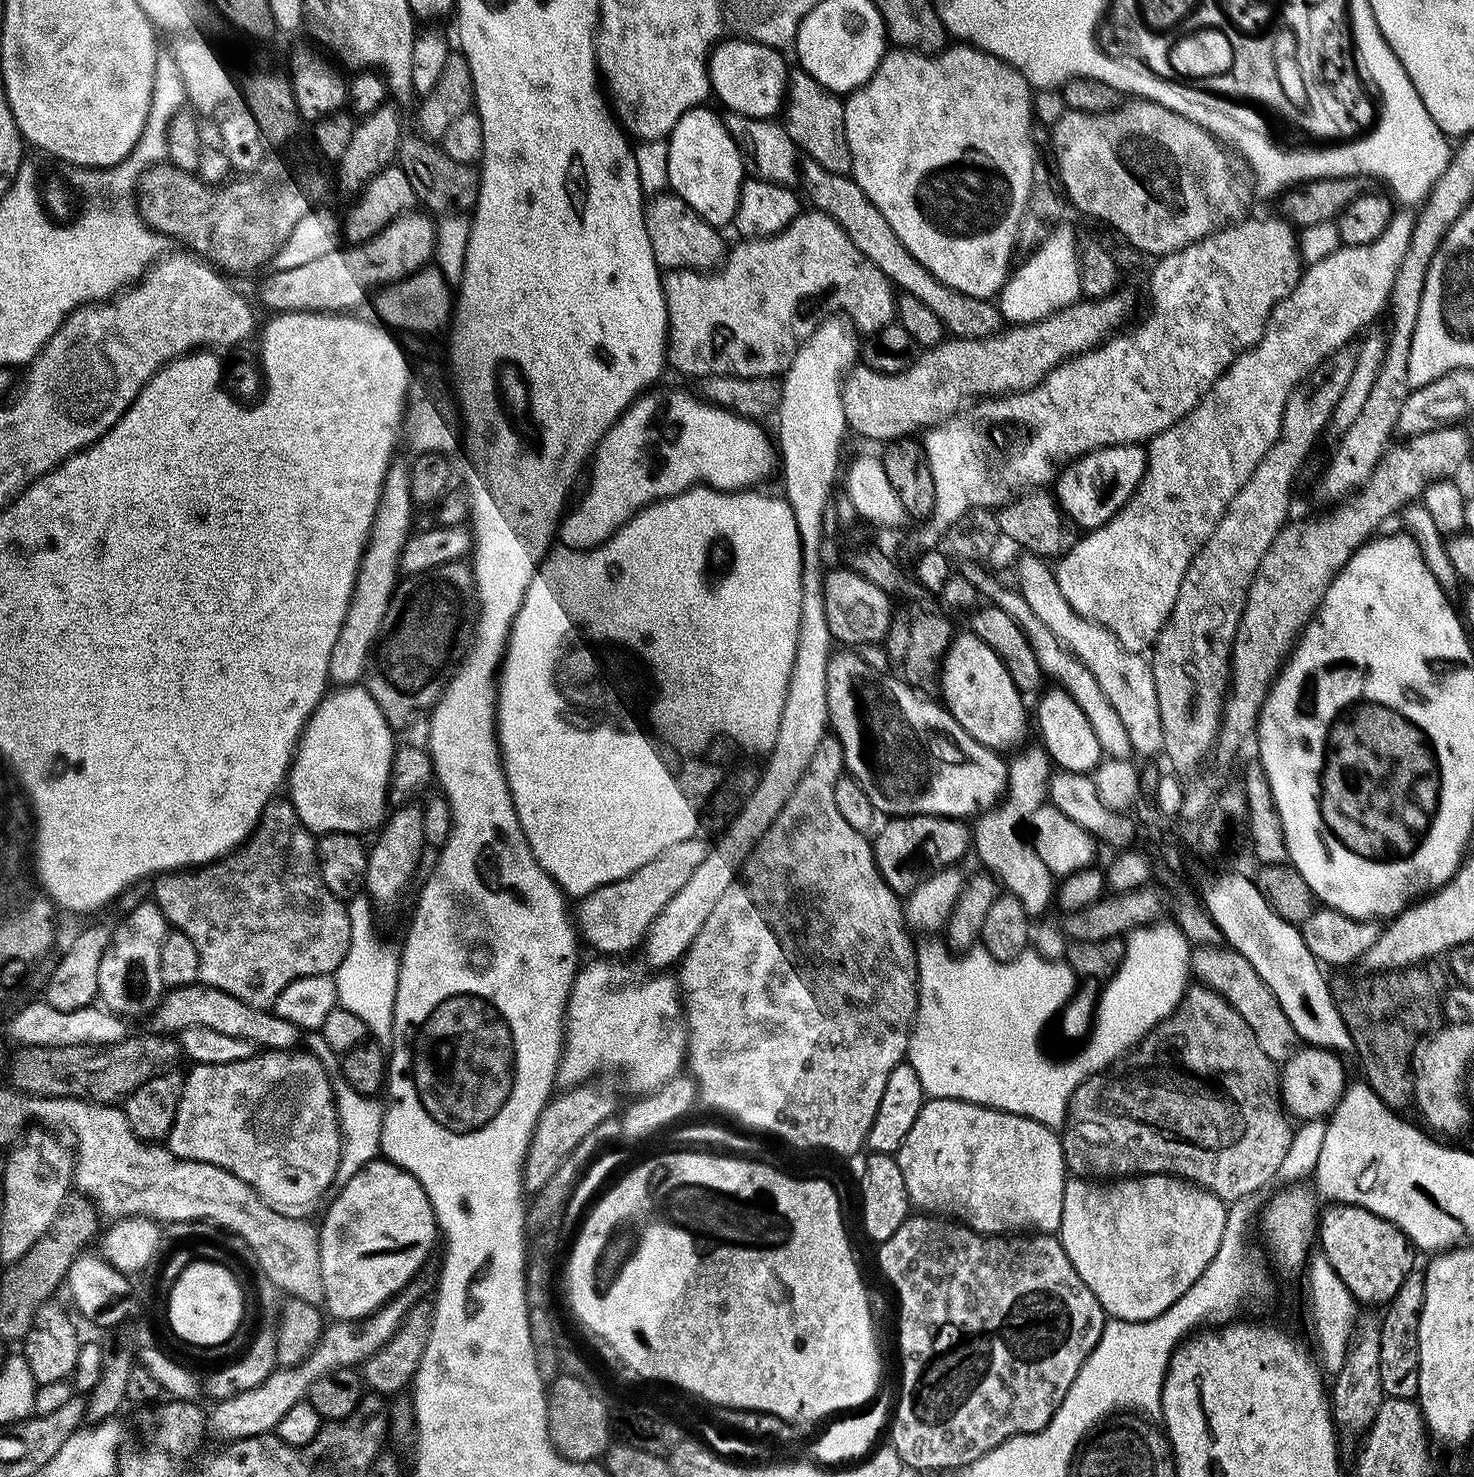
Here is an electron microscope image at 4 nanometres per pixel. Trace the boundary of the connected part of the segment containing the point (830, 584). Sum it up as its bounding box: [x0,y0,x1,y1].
[824,566,894,646]

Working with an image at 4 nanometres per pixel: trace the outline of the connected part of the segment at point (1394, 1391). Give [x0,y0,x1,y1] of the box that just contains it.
[1378,1270,1426,1400]

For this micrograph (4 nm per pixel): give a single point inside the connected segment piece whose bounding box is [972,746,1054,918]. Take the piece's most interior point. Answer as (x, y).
(996, 838)

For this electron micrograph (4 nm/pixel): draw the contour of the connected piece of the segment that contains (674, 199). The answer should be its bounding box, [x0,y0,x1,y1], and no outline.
[644,194,726,270]

